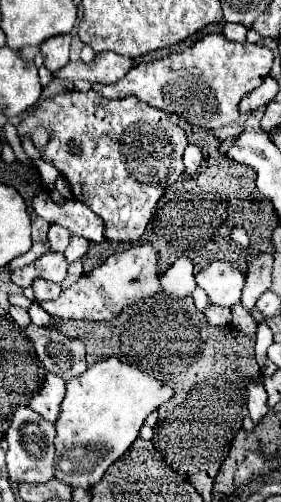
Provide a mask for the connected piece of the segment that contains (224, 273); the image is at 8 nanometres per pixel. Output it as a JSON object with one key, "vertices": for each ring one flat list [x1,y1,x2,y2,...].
{"vertices":[[215,260,195,275,197,286,206,292,212,305,230,308,240,302,244,274,230,262]]}

